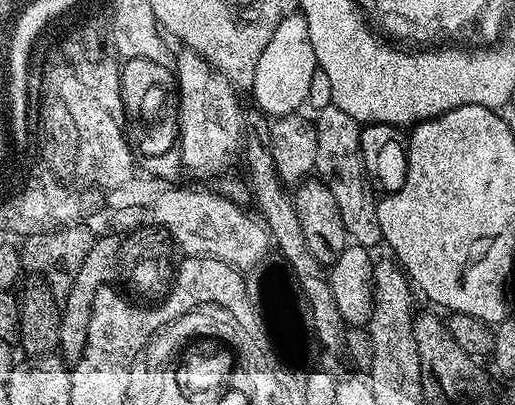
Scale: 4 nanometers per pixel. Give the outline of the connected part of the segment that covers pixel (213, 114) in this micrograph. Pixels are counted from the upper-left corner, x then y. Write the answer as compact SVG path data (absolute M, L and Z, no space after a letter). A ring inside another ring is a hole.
M188 50L186 56L187 65L178 64L175 69L177 149L186 168L188 165L199 177L211 177L238 153L240 156L245 141L245 111L241 109L238 92L223 75L196 52Z

